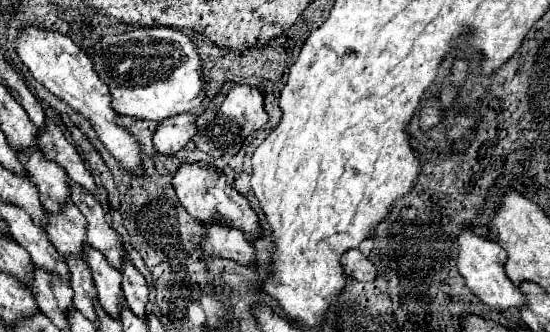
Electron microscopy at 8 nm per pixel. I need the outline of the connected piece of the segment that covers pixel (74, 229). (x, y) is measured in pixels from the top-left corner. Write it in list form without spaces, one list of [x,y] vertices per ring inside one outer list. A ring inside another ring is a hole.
[[[68,203],[66,213],[62,213],[60,217],[52,217],[52,229],[46,229],[46,233],[62,257],[74,255],[84,259],[86,221],[76,205]]]

